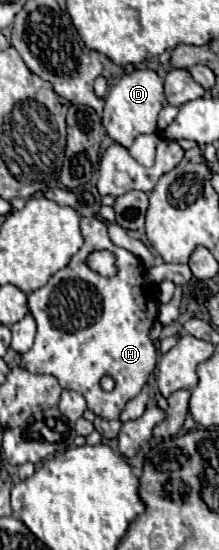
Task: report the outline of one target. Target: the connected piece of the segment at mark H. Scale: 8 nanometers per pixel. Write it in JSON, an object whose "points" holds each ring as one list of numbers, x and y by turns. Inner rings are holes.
{"points":[[81,218,81,234,85,244,71,262,55,272,43,288,29,294,29,310,37,320,37,336,31,350,21,356,21,366,33,374,55,376,61,388,83,394,89,410,113,420,119,418,127,400,141,392,155,370,157,350,149,338,149,328,157,318,159,300,147,280,143,262,109,240,103,220],[93,250,111,250,115,254,119,266,117,276,103,278,83,264],[105,374,115,378,113,392,103,392,99,386]]}

